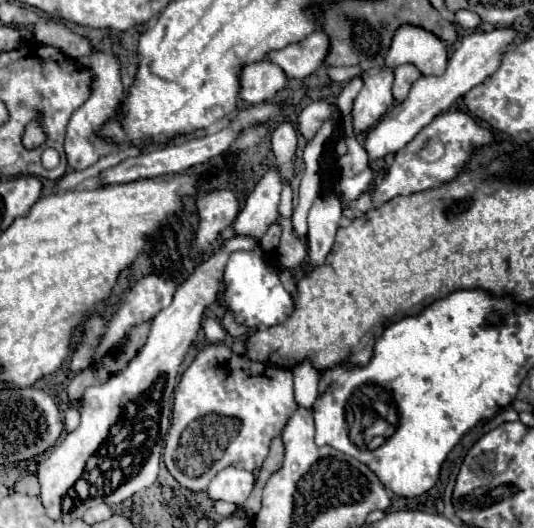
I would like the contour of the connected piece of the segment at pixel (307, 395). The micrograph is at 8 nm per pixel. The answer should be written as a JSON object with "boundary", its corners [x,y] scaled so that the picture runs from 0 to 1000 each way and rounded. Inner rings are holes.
{"boundary":[[[571,684],[549,699],[549,710],[552,710],[552,756],[556,756],[560,771],[582,775],[597,748],[597,741],[594,741],[597,703],[579,684]]]}

